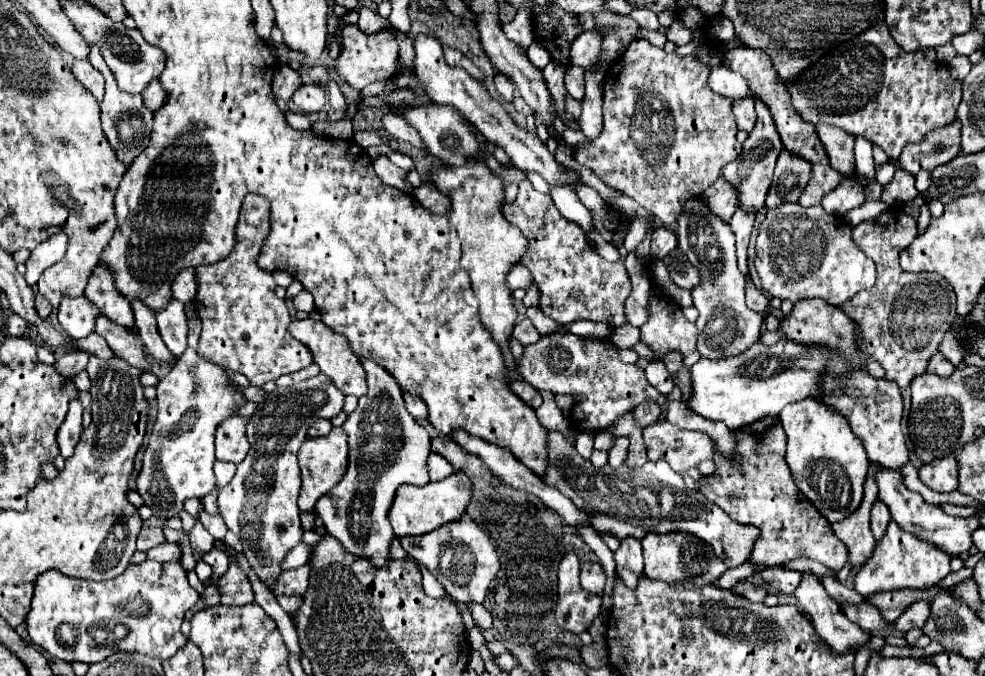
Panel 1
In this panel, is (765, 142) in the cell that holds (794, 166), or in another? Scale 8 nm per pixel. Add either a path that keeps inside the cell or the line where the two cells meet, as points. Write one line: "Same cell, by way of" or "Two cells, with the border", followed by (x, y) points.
Two cells, with the border (766, 207), (766, 196), (769, 187), (771, 186), (772, 178), (774, 177), (776, 162), (779, 158), (779, 155), (784, 150)

